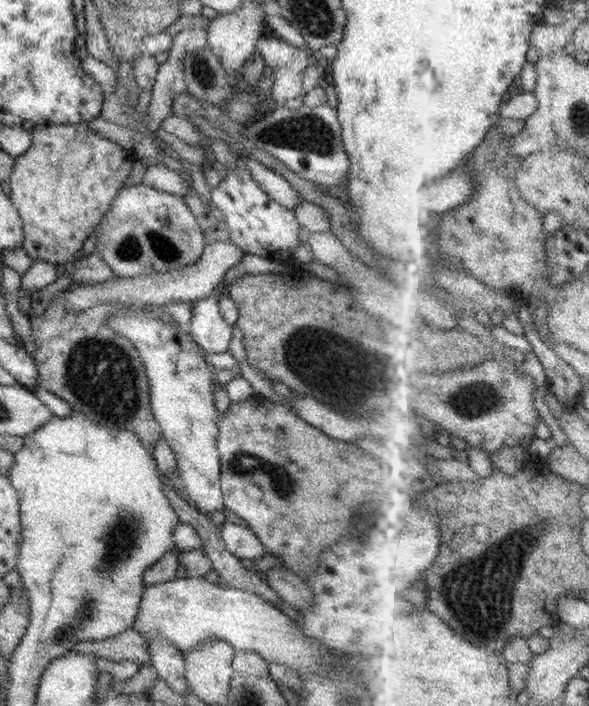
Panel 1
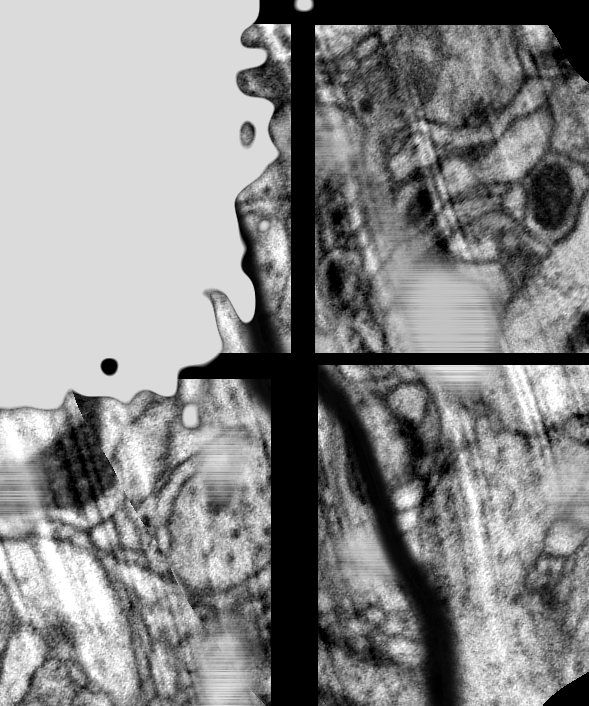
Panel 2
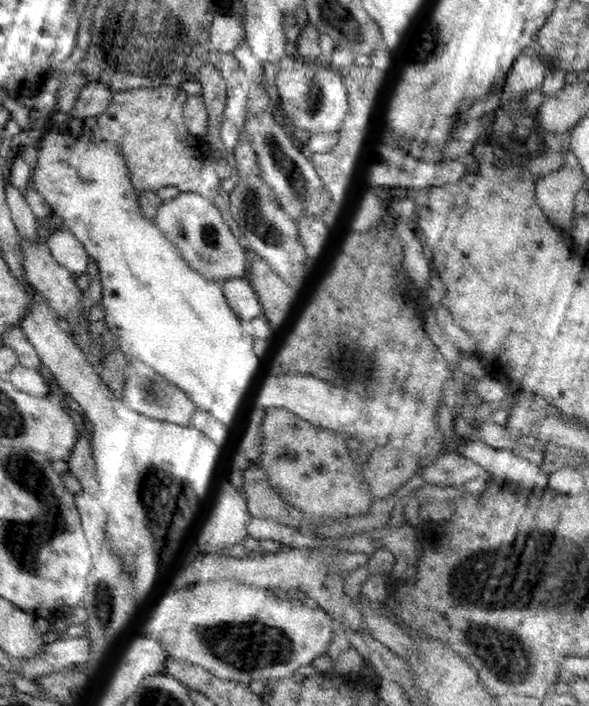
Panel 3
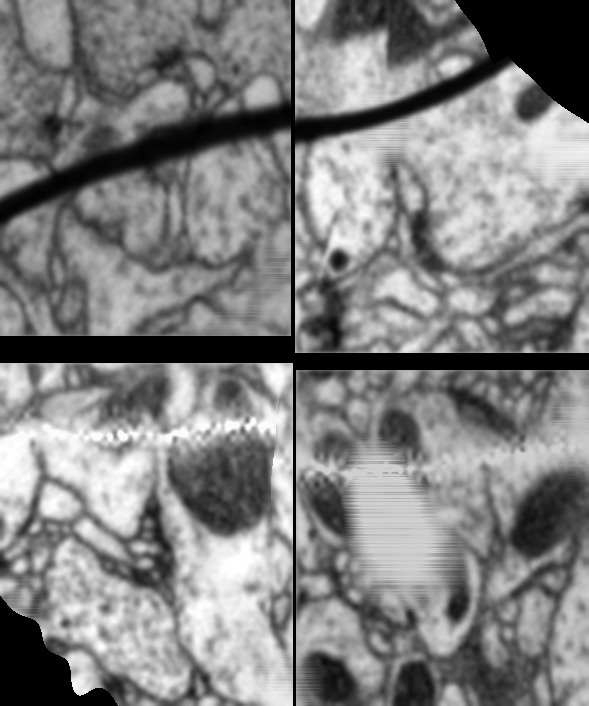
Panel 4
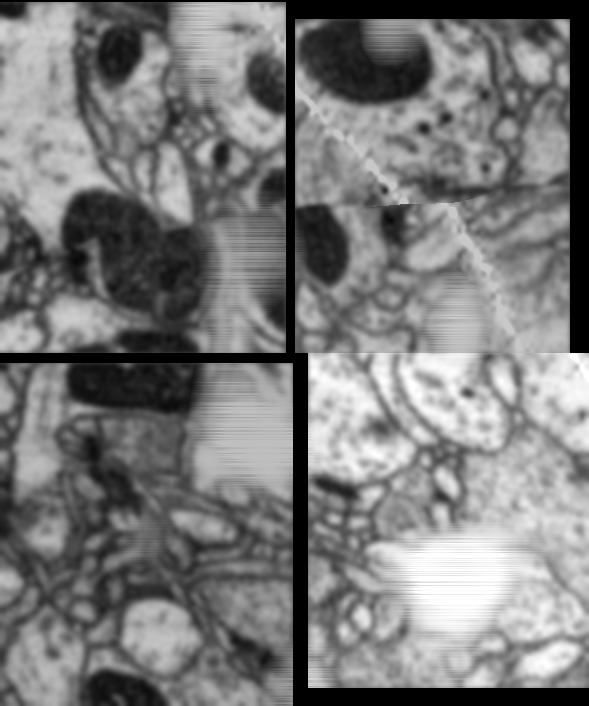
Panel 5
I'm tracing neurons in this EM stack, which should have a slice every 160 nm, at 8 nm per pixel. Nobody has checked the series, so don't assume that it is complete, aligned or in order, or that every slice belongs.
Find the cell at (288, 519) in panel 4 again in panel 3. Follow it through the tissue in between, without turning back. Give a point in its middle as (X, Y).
(240, 296)

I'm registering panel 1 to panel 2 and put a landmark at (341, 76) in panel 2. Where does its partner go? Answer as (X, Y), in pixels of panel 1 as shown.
(76, 56)

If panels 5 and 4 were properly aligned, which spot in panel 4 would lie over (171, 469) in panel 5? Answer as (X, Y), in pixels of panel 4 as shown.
(117, 276)

